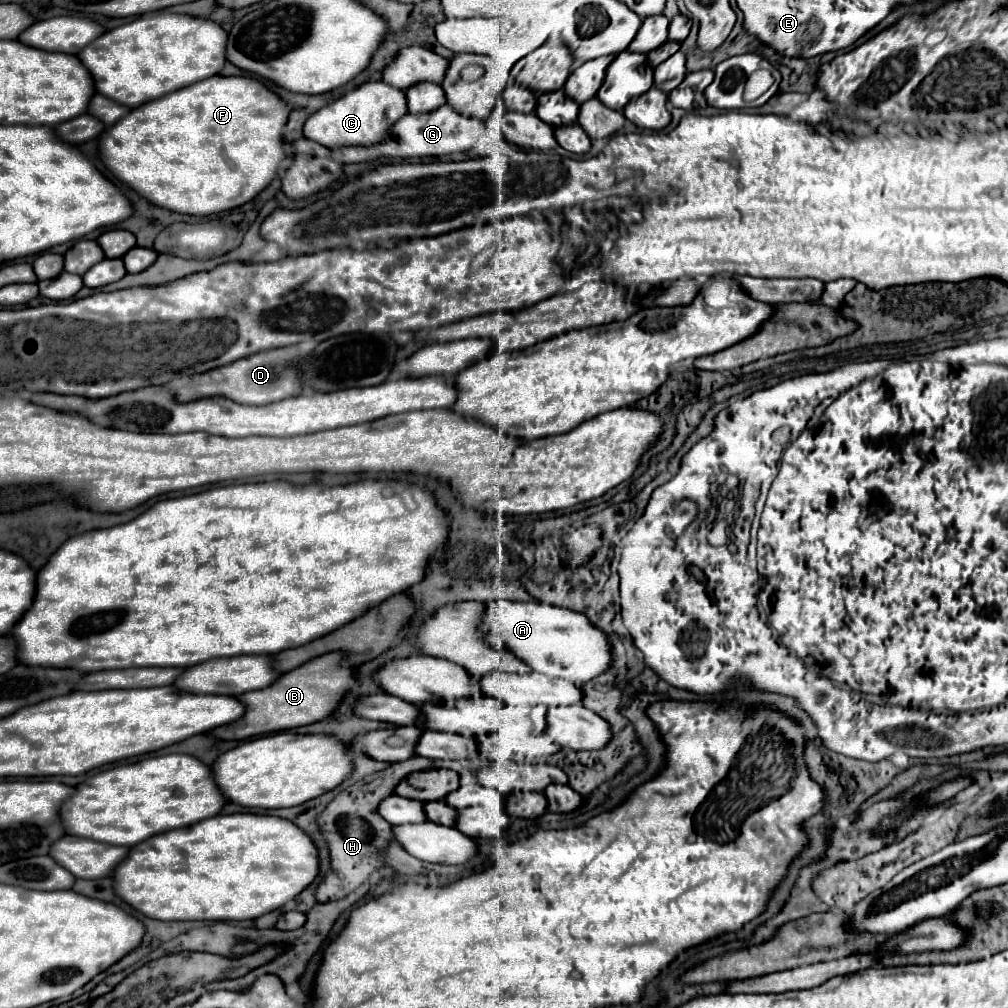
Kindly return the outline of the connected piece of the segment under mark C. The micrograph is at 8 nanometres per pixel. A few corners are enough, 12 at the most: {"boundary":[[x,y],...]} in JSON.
{"boundary":[[369,81],[315,111],[303,135],[373,145],[407,113],[405,91]]}

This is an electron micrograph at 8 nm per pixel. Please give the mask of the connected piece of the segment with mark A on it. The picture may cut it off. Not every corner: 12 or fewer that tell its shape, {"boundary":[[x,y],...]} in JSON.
{"boundary":[[483,603],[479,629],[533,671],[573,683],[609,667],[609,639],[571,609]]}

